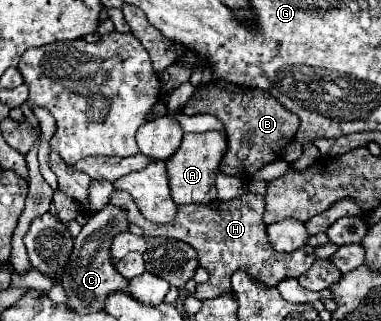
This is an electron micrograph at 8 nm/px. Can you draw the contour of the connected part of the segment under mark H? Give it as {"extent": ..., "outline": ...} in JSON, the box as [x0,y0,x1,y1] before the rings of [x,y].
{"extent":[111,191,315,299],"outline":[[[113,191],[111,201],[113,205],[125,207],[129,221],[135,223],[137,227],[143,229],[145,235],[163,235],[163,237],[175,237],[185,243],[189,243],[197,255],[199,255],[199,265],[209,271],[209,281],[199,283],[195,289],[197,299],[211,299],[217,297],[225,291],[231,289],[231,275],[237,269],[247,271],[251,277],[275,287],[279,281],[287,277],[299,277],[303,275],[315,261],[315,249],[305,245],[297,251],[289,253],[277,253],[269,239],[267,239],[267,225],[263,223],[265,215],[265,197],[263,195],[241,195],[231,201],[215,201],[211,205],[181,205],[177,209],[177,215],[171,223],[165,225],[155,225],[151,221],[145,221],[145,217],[139,213],[137,205],[133,203],[131,195],[125,191]]]}

